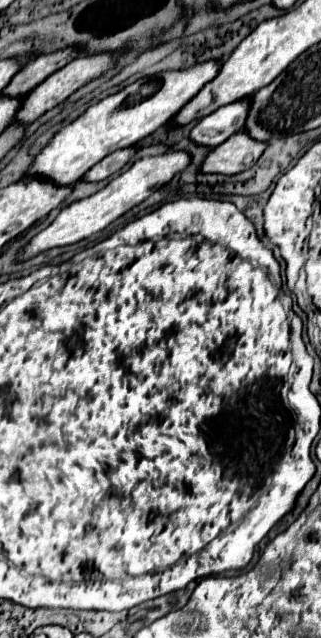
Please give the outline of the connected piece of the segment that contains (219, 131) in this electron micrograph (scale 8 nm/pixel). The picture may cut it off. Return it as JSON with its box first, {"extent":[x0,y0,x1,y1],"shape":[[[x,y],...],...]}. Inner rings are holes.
{"extent":[190,99,250,147],"shape":[[[244,99],[210,113],[208,117],[200,119],[194,125],[194,129],[190,131],[190,139],[202,147],[220,145],[222,141],[226,141],[230,135],[234,135],[244,127],[248,109],[250,109],[250,99]]]}

